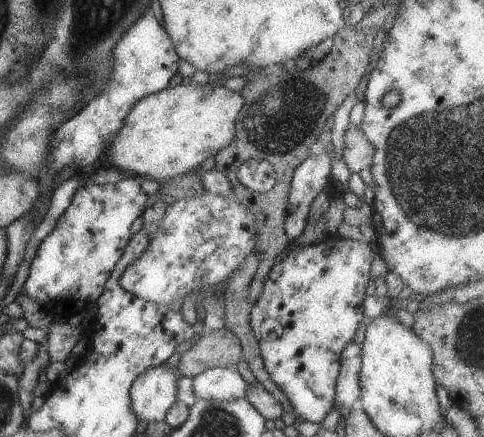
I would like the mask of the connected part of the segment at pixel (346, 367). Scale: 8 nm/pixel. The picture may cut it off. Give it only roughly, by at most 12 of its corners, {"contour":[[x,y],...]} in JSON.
{"contour":[[362,347],[341,354],[334,408],[346,418],[360,398]]}

